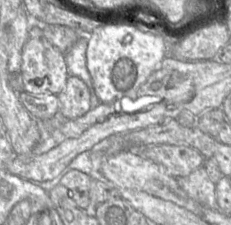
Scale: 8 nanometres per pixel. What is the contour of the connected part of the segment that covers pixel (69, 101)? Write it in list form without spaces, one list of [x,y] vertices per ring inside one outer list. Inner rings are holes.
[[[69,75],[65,87],[57,96],[62,119],[76,119],[91,109],[90,91],[86,83],[75,75]]]

